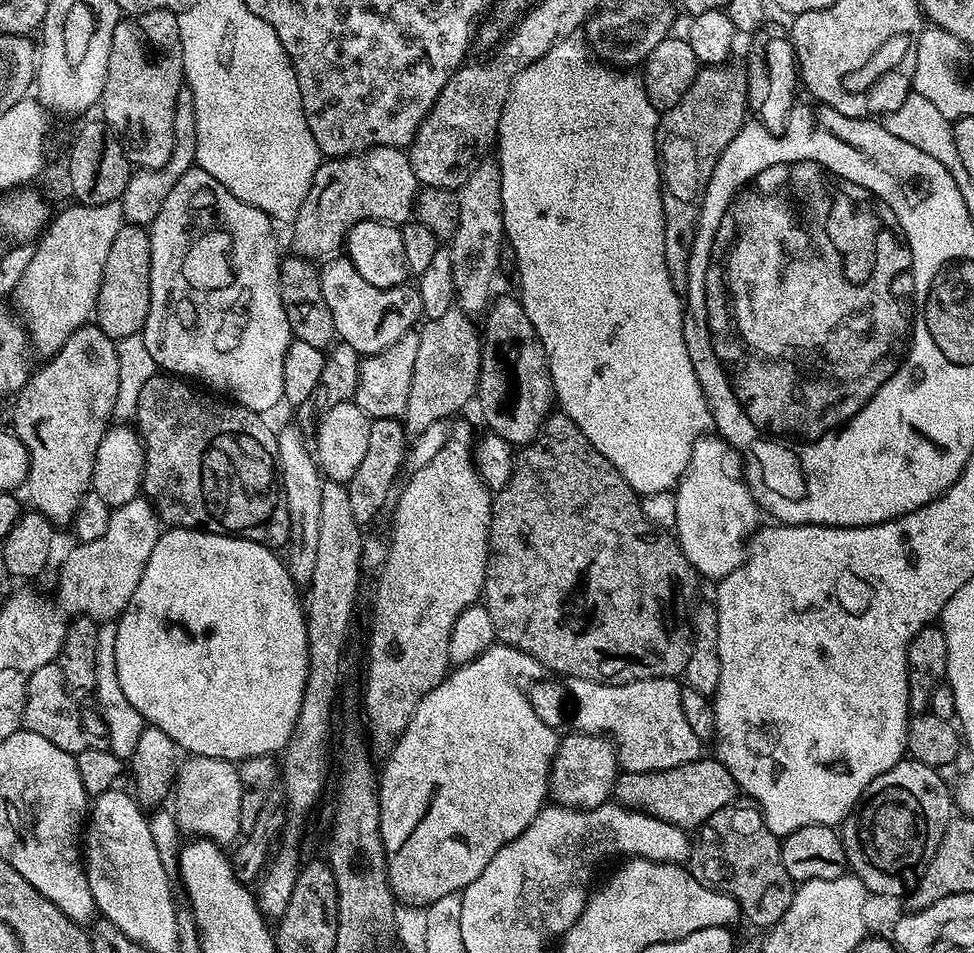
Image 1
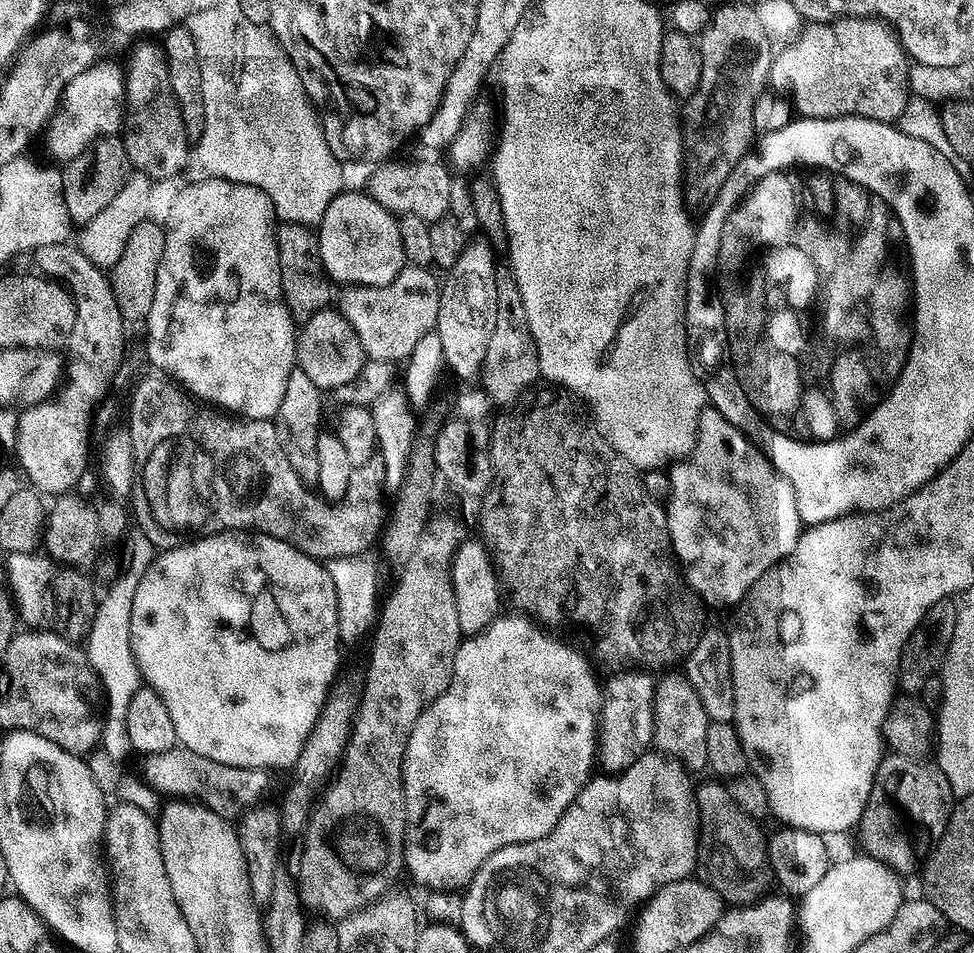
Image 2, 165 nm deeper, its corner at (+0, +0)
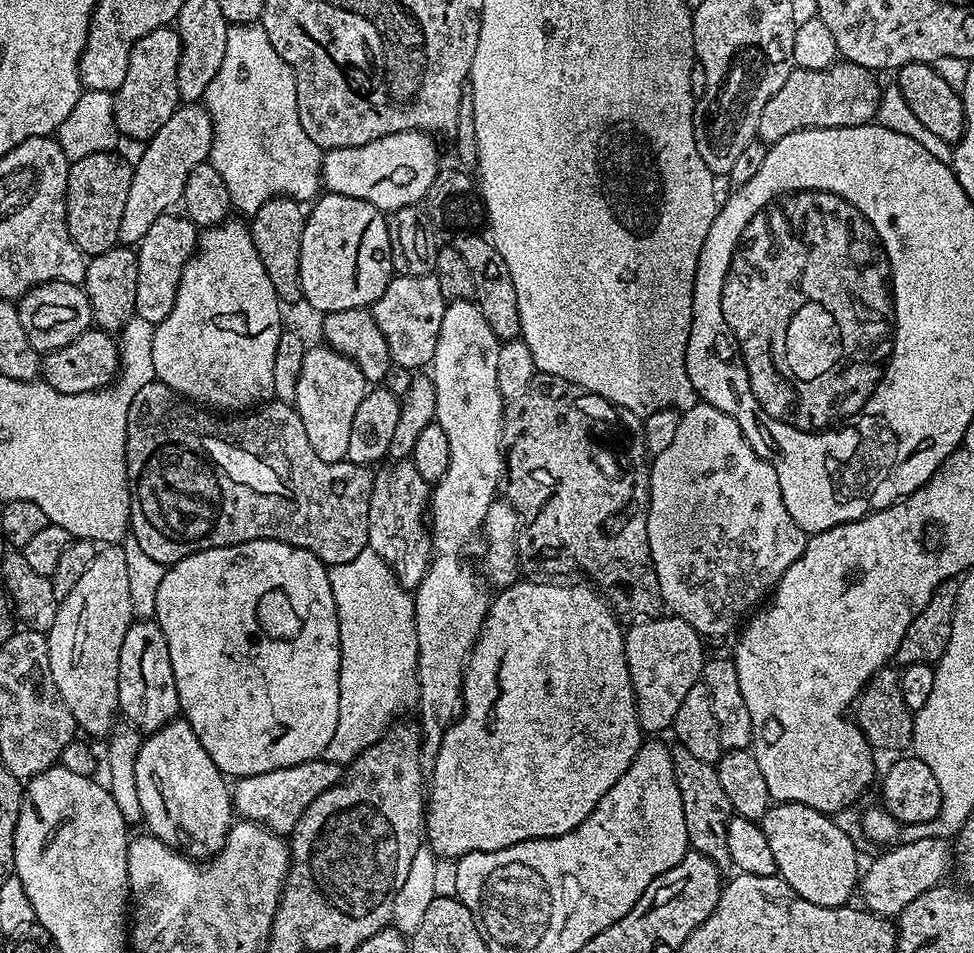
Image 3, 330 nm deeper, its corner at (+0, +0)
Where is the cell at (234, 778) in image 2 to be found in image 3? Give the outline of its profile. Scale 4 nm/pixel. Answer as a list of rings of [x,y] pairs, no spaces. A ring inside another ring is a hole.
[[[326,759],[307,760],[298,766],[286,766],[278,770],[270,770],[266,774],[250,774],[241,776],[231,785],[232,806],[240,820],[253,820],[275,832],[277,836],[287,837],[294,830],[298,818],[330,786],[340,781],[341,765]]]

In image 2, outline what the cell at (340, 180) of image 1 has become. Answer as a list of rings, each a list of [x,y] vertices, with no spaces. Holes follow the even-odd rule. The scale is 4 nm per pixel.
[[[390,160],[375,167],[377,169],[366,185],[369,195],[396,216],[416,216],[428,223],[443,219],[449,213],[447,210],[452,200],[452,178],[449,167],[438,162],[400,164],[394,161]]]

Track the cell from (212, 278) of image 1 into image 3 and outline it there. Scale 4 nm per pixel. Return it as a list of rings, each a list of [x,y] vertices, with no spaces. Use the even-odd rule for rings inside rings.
[[[228,218],[221,224],[205,227],[199,233],[195,251],[181,270],[173,309],[164,321],[155,325],[156,380],[173,388],[179,396],[212,410],[252,410],[273,399],[274,354],[282,331],[280,308],[282,301],[276,297],[266,266],[258,258],[258,250],[254,250],[249,225]]]

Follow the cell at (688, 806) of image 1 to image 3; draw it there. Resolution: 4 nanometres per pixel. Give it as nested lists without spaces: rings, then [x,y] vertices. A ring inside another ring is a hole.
[[[773,803],[766,814],[758,821],[760,829],[766,834],[766,842],[770,842],[770,850],[774,853],[774,862],[780,879],[787,882],[790,887],[806,902],[814,902],[814,906],[823,908],[842,908],[849,903],[848,900],[858,888],[858,877],[862,872],[860,860],[856,857],[857,841],[848,837],[848,834],[838,827],[831,815],[814,810],[805,804]]]

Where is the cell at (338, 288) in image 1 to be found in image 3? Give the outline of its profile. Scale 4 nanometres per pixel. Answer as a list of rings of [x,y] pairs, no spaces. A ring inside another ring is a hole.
[[[393,275],[387,290],[370,305],[370,311],[378,322],[378,330],[382,330],[390,346],[395,367],[424,370],[431,365],[434,358],[434,346],[438,346],[438,330],[442,330],[445,303],[435,275]]]

